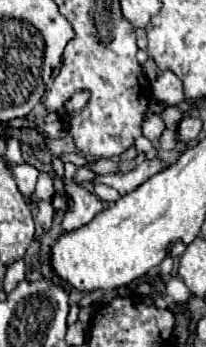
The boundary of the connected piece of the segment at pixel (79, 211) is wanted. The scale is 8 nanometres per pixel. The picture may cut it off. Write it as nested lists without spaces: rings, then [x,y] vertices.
[[[65,162],[65,178],[63,178],[65,190],[67,190],[67,192],[73,196],[73,200],[75,200],[73,210],[67,212],[65,218],[63,218],[63,228],[69,230],[69,232],[71,232],[71,230],[77,230],[77,228],[81,228],[81,226],[85,226],[85,224],[89,224],[99,212],[103,212],[103,210],[107,208],[105,202],[101,202],[95,194],[87,192],[85,188],[81,188],[81,186],[77,186],[77,184],[73,182],[75,170],[77,170],[75,164]]]

